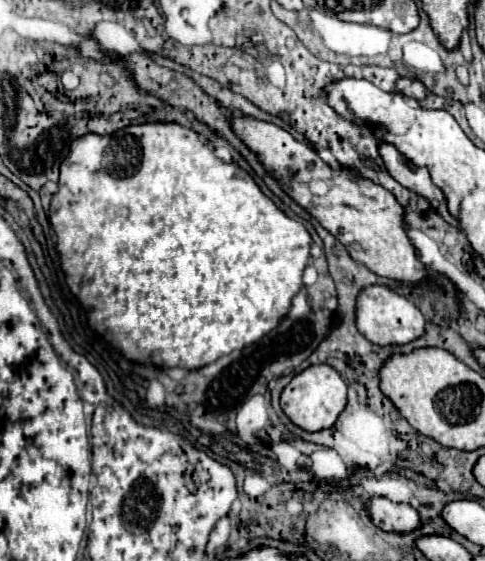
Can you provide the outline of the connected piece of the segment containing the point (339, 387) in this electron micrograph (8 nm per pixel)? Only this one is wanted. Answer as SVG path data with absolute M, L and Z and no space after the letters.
M311 365L291 379L281 393L281 409L285 415L305 431L321 431L333 427L347 405L347 385L331 365Z

